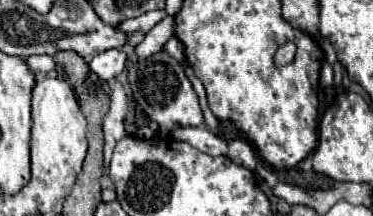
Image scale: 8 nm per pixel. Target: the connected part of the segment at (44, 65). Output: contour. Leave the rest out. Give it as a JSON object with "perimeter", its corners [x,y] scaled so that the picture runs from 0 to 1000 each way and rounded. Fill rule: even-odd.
{"perimeter":[[[126,250],[121,259],[78,259],[67,287],[72,287],[78,324],[88,324],[94,352],[115,352],[115,343],[126,343],[126,333],[137,333],[147,315],[142,269],[126,259]]]}

